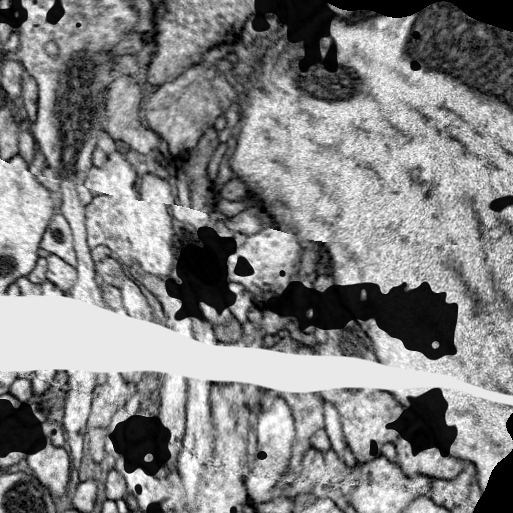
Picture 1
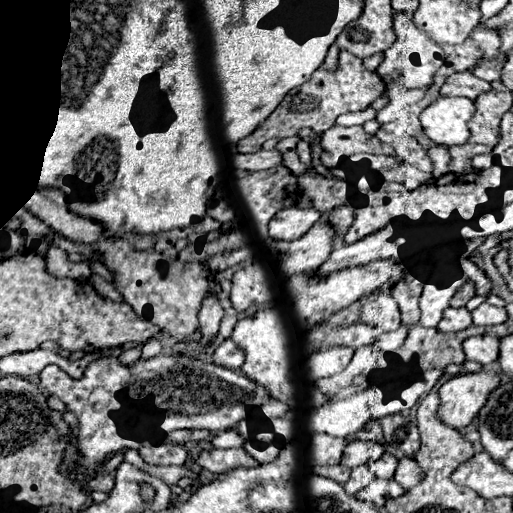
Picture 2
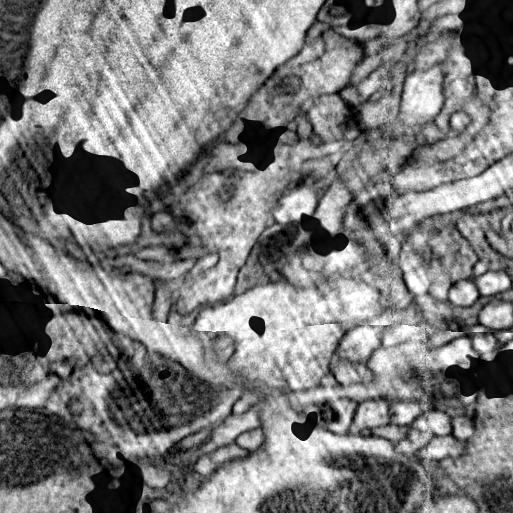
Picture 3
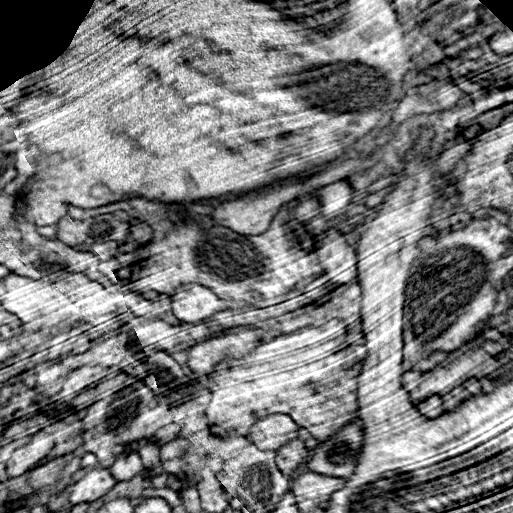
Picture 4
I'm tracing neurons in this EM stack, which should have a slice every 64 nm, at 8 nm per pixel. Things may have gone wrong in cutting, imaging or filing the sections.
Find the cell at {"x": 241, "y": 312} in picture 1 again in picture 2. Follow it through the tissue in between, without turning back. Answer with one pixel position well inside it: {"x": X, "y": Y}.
{"x": 289, "y": 225}

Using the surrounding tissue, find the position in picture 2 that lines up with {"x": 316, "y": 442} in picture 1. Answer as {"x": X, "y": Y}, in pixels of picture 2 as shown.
{"x": 369, "y": 132}

